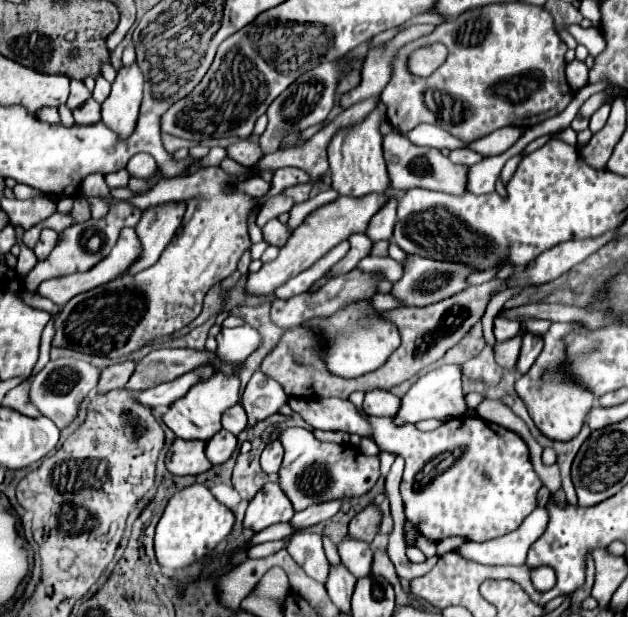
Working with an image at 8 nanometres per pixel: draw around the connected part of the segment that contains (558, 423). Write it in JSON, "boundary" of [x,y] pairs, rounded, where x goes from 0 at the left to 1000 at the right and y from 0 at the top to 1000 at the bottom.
{"boundary":[[[882,524],[863,546],[866,546],[866,566],[844,595],[841,605],[828,608],[822,618],[822,634],[834,647],[838,663],[850,682],[850,689],[860,695],[860,702],[882,715],[908,715],[917,708],[924,692],[930,689],[930,679],[936,673],[936,663],[946,660],[946,640],[936,630],[927,630],[917,624],[901,605],[898,605],[898,559],[895,546],[911,533],[904,524]]]}

